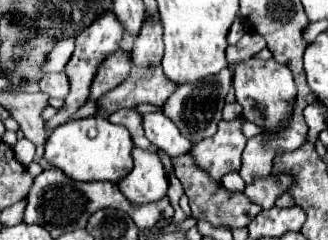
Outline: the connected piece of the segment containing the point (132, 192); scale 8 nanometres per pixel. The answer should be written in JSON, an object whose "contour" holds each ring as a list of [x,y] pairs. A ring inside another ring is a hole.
{"contour":[[[134,148],[132,158],[134,170],[122,182],[118,182],[122,194],[136,204],[148,204],[164,198],[168,190],[168,178],[158,154],[154,150]]]}

